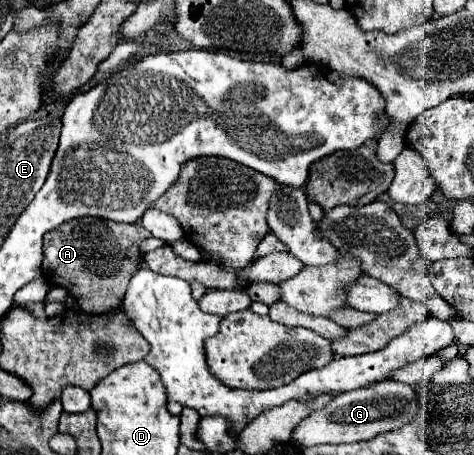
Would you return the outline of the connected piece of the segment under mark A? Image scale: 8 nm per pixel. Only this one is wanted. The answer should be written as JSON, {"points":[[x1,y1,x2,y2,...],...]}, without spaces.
{"points":[[75,218,59,224,43,236,43,278,53,286,67,288,77,298,77,304,87,314,109,314,117,310,129,278,139,270,139,242,151,234,141,224,119,224,101,218]]}

